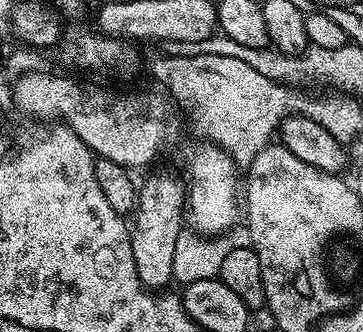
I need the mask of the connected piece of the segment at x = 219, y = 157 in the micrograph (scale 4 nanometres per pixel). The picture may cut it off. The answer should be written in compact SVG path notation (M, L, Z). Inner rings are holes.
M198 143L186 161L186 177L190 180L190 189L186 193L188 225L198 235L223 235L233 229L240 217L240 169L228 154L216 145Z

